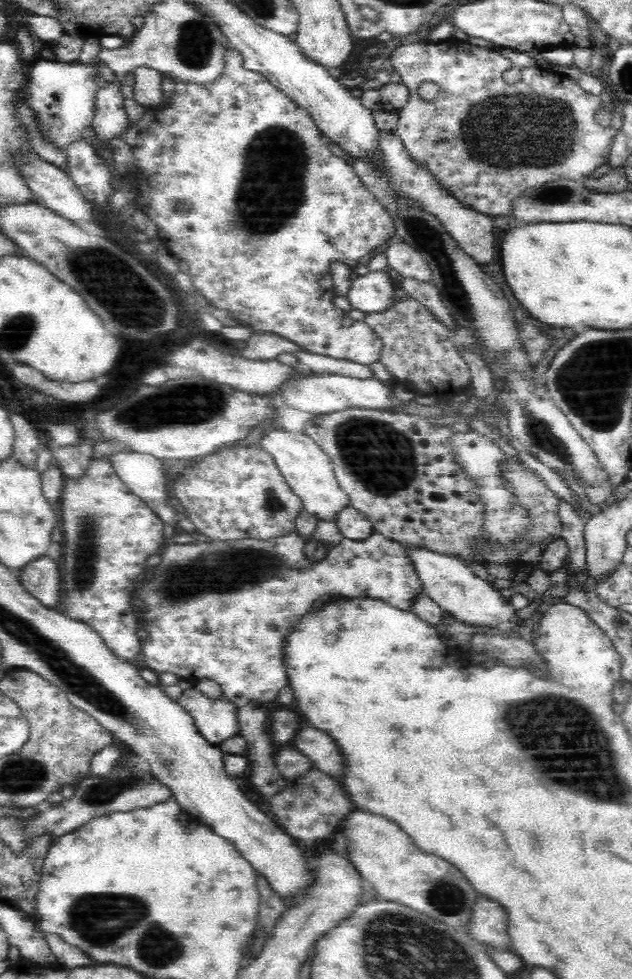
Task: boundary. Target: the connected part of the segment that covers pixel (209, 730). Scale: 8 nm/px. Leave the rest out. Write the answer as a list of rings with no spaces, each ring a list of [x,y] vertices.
[[[192,687],[183,691],[177,703],[188,711],[188,714],[194,719],[198,732],[213,745],[218,746],[223,740],[239,734],[239,706],[223,695],[219,699],[210,699],[202,691]]]

